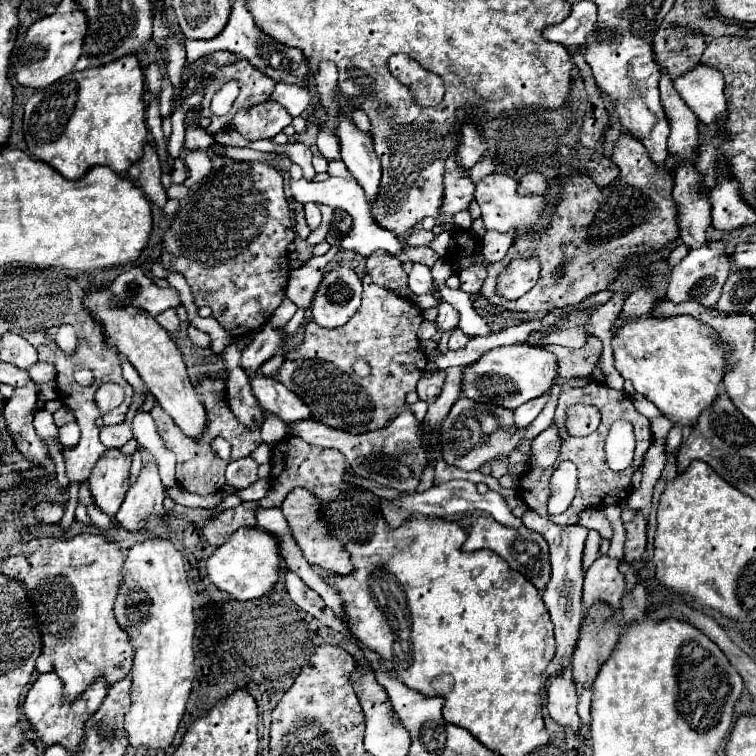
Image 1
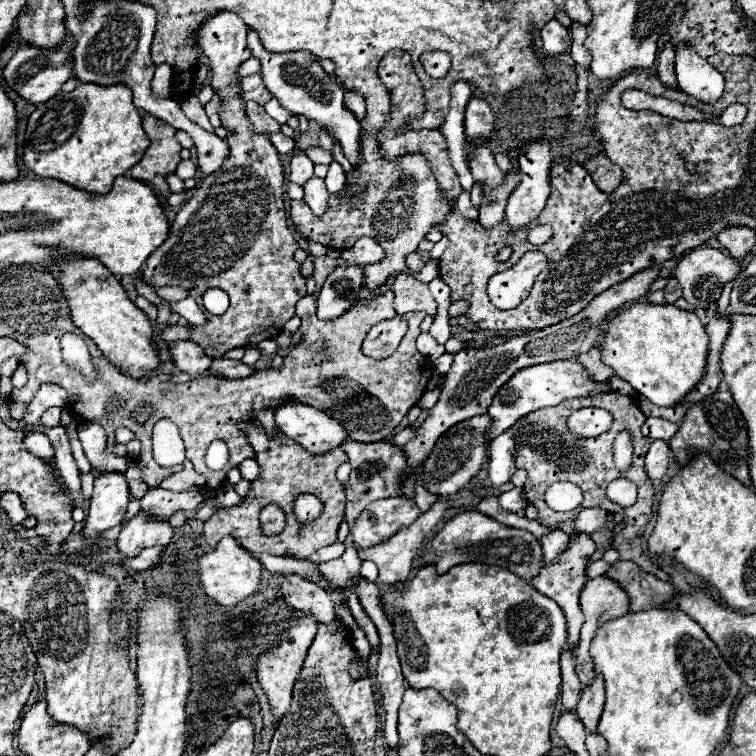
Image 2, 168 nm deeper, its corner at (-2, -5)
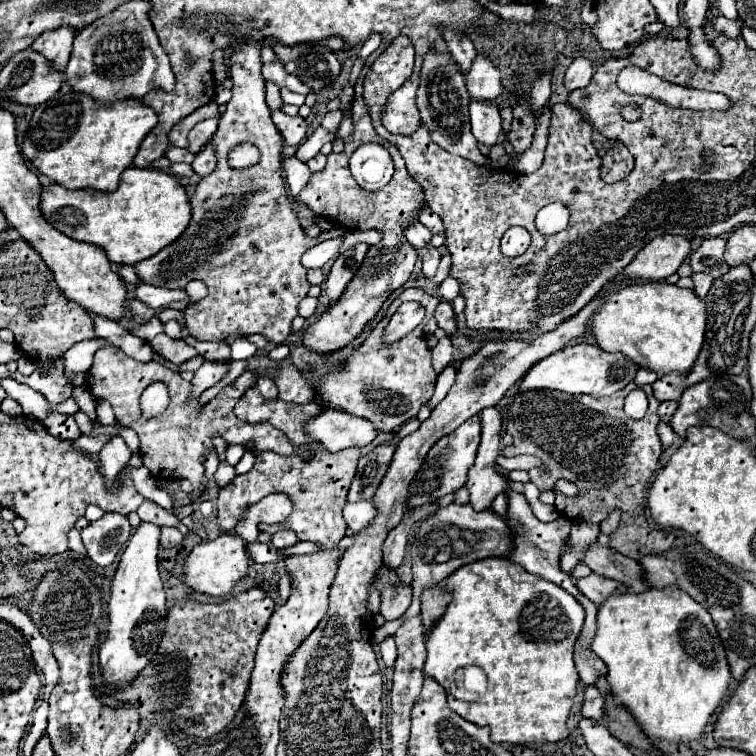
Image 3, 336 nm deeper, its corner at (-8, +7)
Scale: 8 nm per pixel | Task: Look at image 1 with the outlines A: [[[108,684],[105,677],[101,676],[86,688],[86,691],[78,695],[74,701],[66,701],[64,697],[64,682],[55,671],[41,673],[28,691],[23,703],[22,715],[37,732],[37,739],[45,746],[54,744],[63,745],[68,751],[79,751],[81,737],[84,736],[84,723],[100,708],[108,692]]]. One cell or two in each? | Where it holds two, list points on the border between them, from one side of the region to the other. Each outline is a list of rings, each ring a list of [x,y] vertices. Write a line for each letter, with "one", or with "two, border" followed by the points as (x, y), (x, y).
A: one

